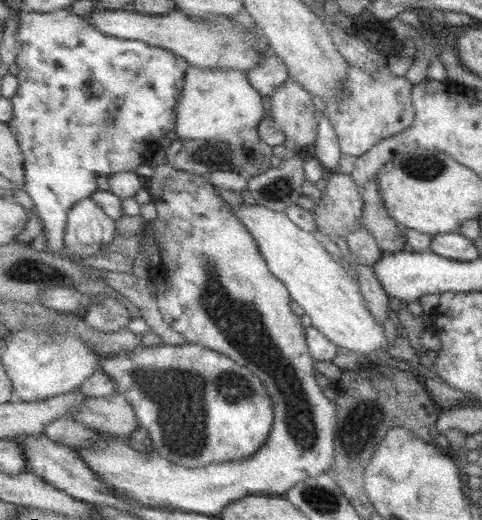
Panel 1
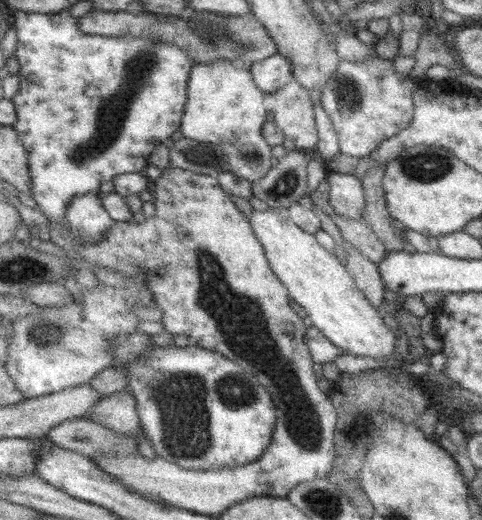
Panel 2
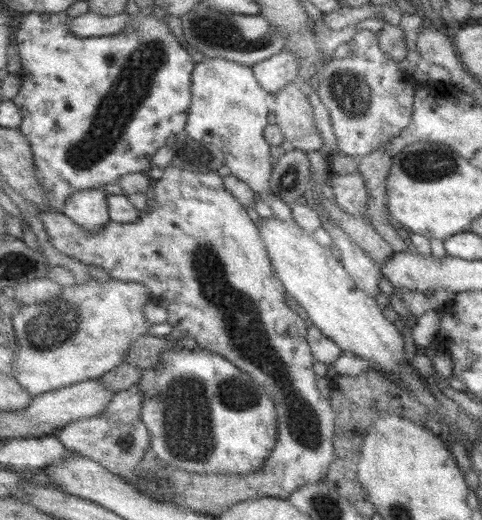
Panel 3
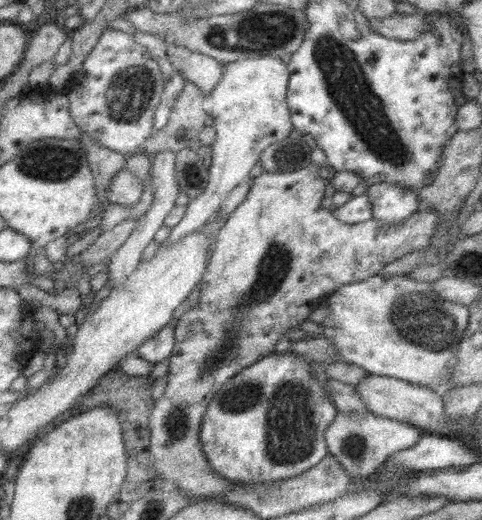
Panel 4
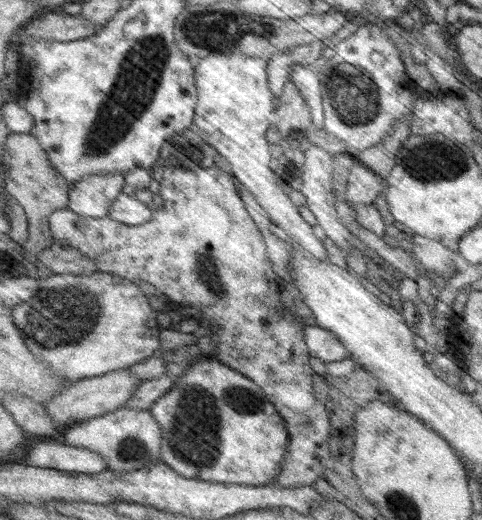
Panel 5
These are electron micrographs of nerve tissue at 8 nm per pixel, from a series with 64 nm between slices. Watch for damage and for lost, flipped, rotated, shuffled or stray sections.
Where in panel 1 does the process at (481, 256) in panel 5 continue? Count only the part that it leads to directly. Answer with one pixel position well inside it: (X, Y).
(455, 247)

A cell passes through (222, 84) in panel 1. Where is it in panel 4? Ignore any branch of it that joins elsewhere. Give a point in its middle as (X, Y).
(248, 110)

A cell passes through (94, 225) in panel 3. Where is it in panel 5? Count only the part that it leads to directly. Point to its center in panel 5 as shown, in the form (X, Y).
(94, 197)

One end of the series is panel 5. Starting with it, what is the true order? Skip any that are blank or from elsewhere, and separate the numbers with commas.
5, 4, 3, 2, 1

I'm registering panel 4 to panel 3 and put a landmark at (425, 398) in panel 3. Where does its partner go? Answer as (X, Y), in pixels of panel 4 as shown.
(56, 398)

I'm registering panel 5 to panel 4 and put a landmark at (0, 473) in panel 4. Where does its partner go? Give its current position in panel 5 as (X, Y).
(481, 473)

